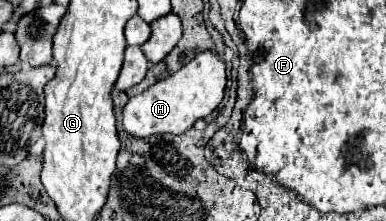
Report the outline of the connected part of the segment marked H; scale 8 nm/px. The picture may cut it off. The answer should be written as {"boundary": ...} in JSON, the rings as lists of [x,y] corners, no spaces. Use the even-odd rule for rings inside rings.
{"boundary":[[[205,50],[175,74],[155,82],[139,96],[133,96],[123,108],[123,128],[137,138],[145,138],[151,134],[183,134],[199,118],[207,118],[221,104],[225,84],[225,62],[215,52]]]}

